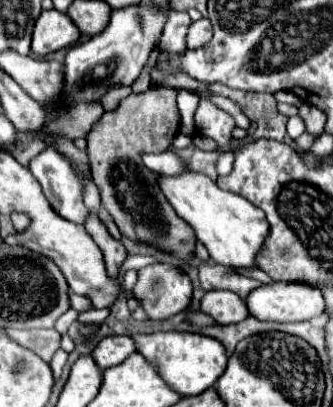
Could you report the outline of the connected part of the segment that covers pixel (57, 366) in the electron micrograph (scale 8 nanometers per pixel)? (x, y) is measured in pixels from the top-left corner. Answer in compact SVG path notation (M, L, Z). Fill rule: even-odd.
M58 349L56 351L56 355L52 357L52 361L50 361L50 369L52 369L52 373L54 373L54 379L58 381L60 379L60 375L62 375L62 369L64 369L64 365L66 365L66 359L68 359L68 353L66 351L62 351L62 349Z

